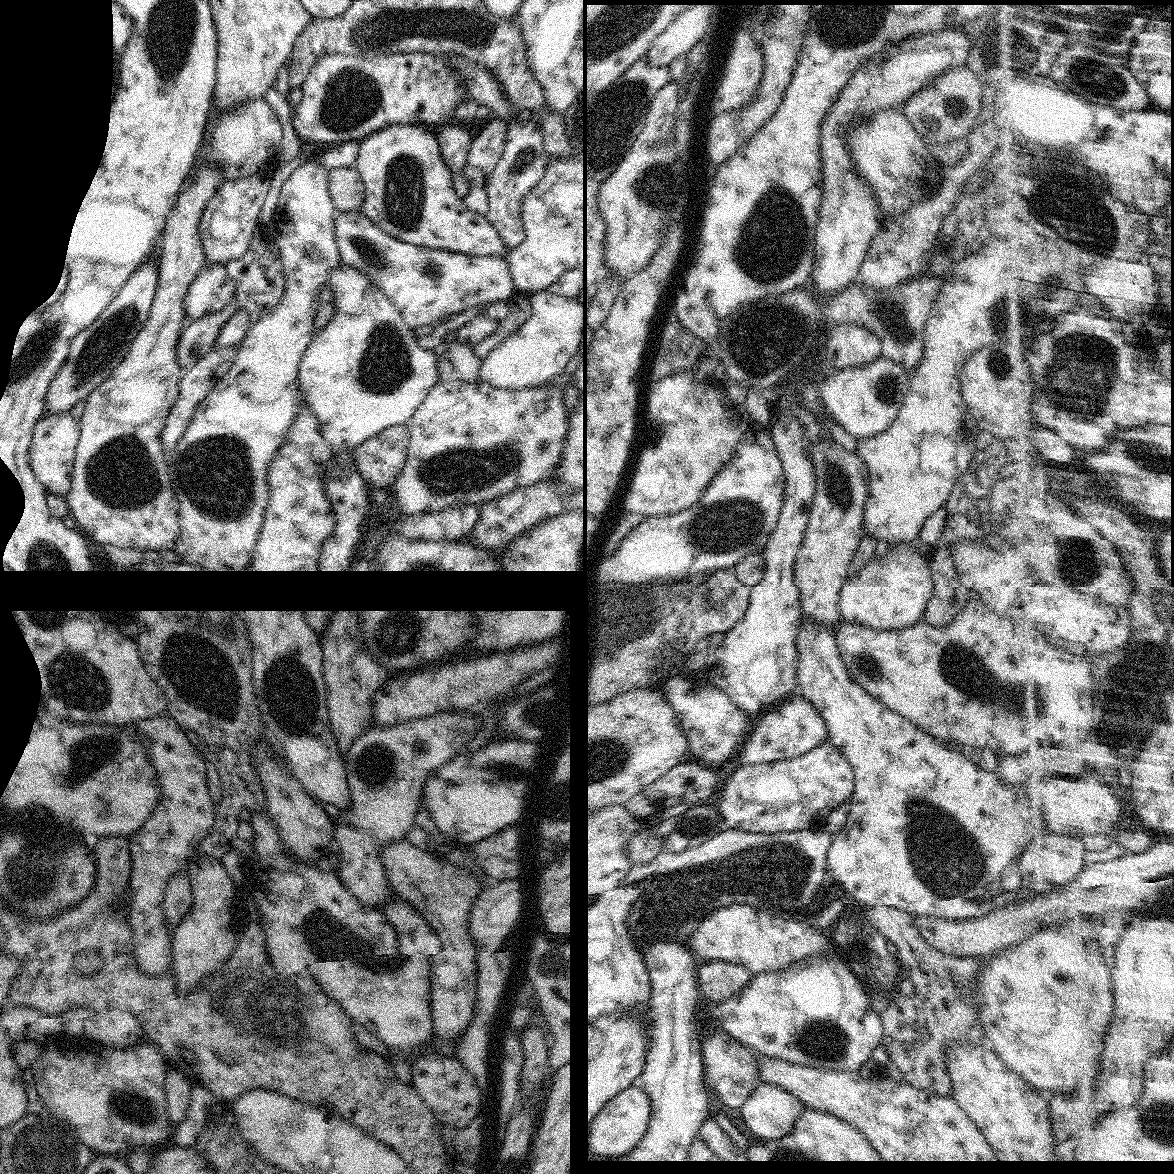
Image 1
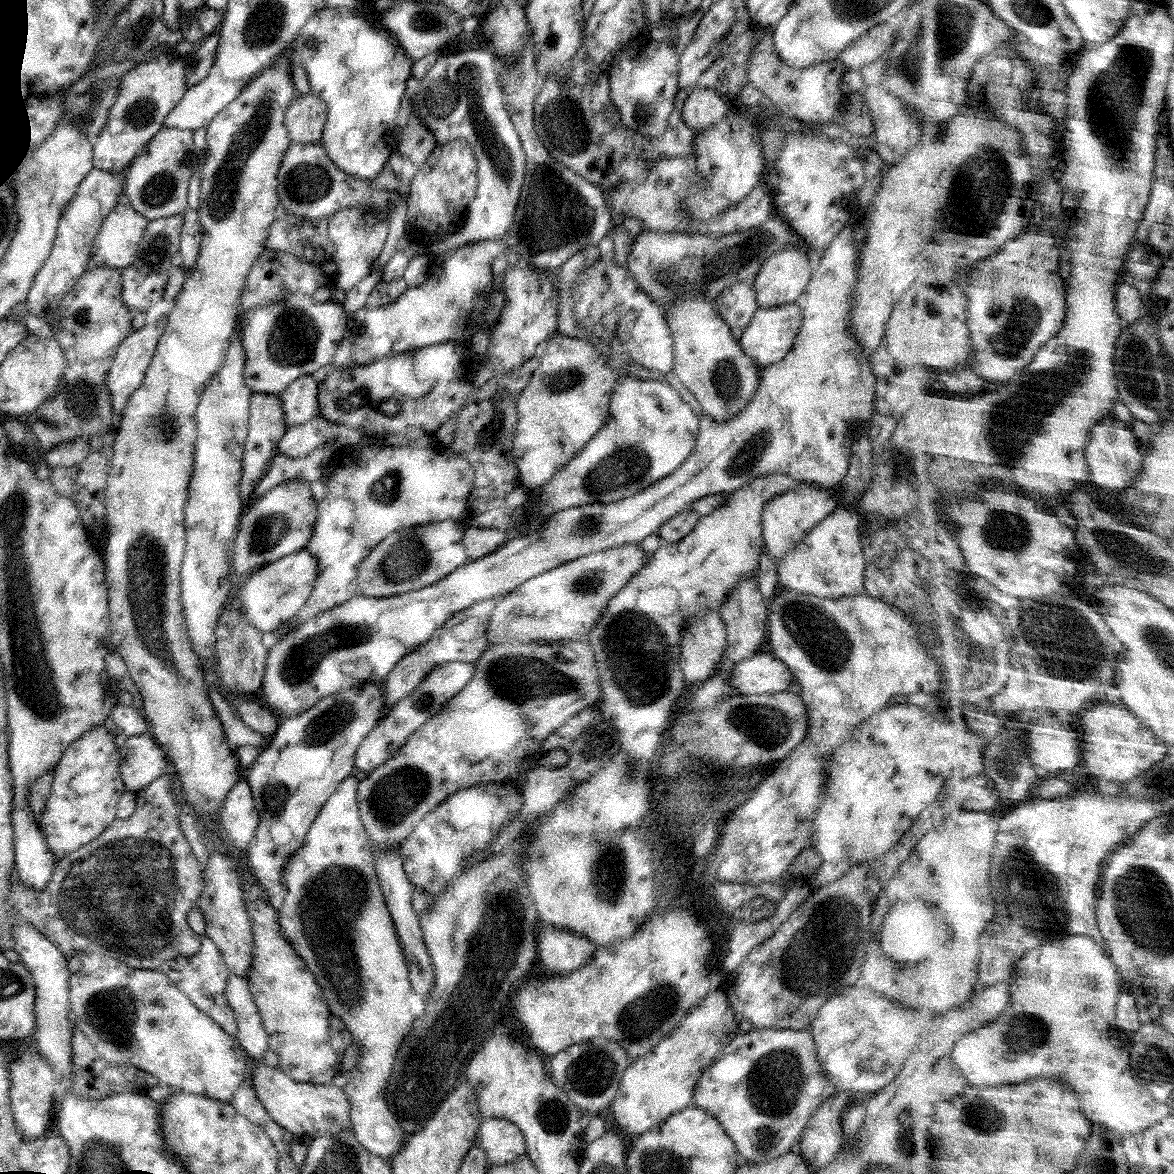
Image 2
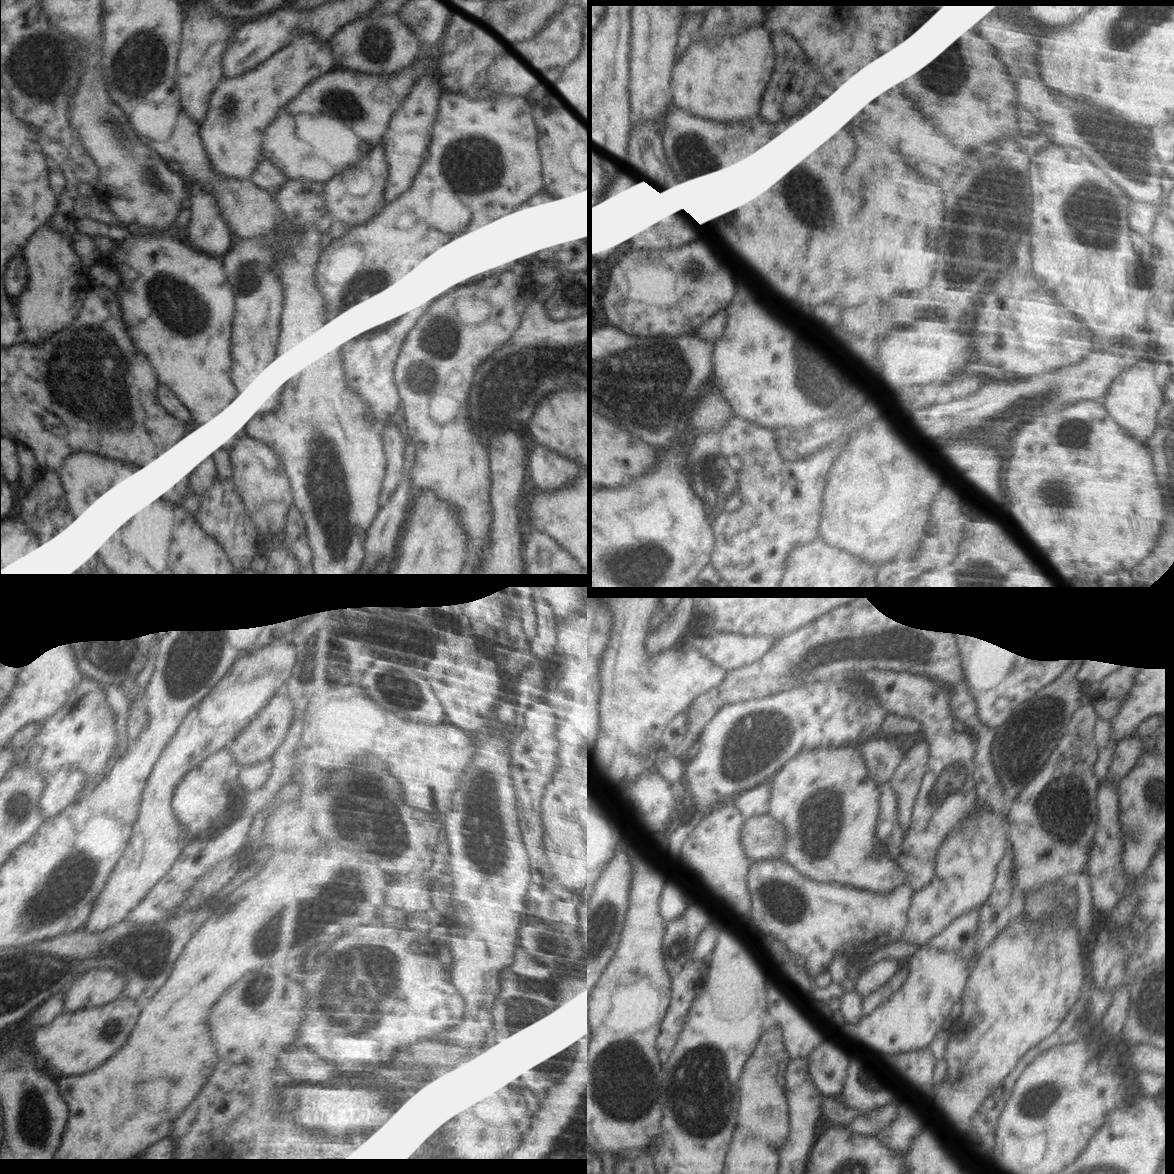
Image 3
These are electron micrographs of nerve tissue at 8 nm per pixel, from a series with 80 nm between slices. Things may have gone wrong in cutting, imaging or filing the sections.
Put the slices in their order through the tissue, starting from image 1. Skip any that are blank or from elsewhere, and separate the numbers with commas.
1, 3, 2

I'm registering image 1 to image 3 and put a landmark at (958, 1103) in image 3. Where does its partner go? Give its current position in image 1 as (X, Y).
(615, 454)

